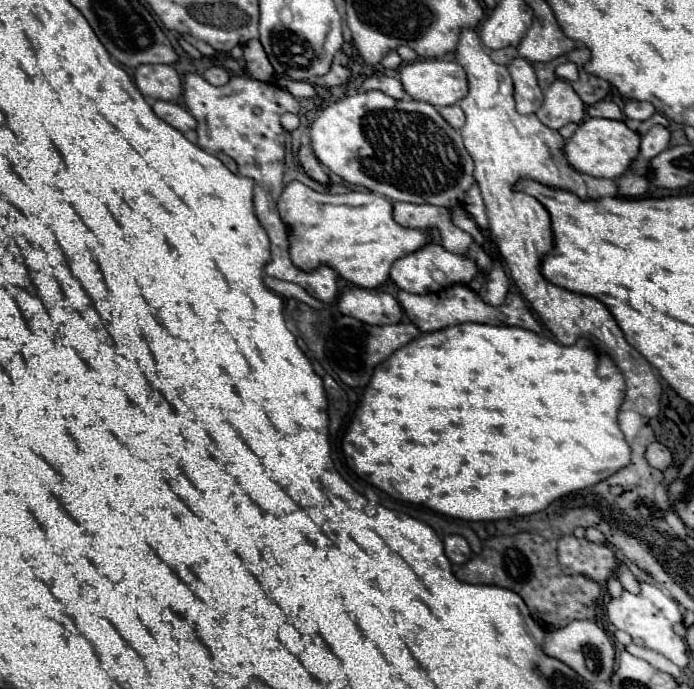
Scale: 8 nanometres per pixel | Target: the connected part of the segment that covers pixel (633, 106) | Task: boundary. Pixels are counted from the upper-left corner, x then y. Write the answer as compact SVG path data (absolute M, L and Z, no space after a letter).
M626 101L626 107L624 107L624 115L630 119L638 119L638 121L646 121L654 113L656 109L648 101Z

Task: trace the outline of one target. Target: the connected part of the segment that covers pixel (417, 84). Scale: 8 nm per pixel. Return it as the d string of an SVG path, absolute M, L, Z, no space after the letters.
M426 59L406 63L400 69L400 81L408 95L434 107L454 105L468 93L466 71L456 61Z

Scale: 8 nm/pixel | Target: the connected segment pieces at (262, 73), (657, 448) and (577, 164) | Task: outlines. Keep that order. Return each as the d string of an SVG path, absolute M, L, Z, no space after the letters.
M250 39L246 45L244 45L244 61L246 61L246 67L244 67L244 75L250 75L258 81L272 81L274 79L274 69L262 49L262 43L258 39Z
M654 441L654 443L650 443L650 445L646 447L646 461L648 461L648 465L652 465L654 469L664 471L664 469L672 463L672 455L670 455L670 451L668 451L666 445Z
M588 117L578 125L574 137L566 141L566 157L570 165L592 177L616 179L630 169L630 165L636 161L638 155L640 155L640 135L632 131L624 121L614 119Z

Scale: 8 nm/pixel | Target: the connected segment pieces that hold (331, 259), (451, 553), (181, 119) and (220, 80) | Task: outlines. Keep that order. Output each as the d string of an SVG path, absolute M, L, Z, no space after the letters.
M300 181L284 187L278 201L280 219L288 229L292 263L310 271L318 265L334 269L342 279L364 287L380 287L388 279L392 263L430 241L420 229L408 229L392 219L392 203L378 193L316 193Z
M448 535L444 539L444 553L452 563L458 563L458 565L468 561L468 557L472 555L466 539L460 537L460 535Z
M156 101L156 103L152 105L152 109L154 109L154 113L156 113L162 121L166 121L168 125L176 127L176 129L182 131L182 133L196 127L196 119L194 119L186 109L182 109L182 107L176 105L176 103Z
M212 65L204 71L204 79L212 85L224 85L228 79L230 79L230 73L218 65Z

